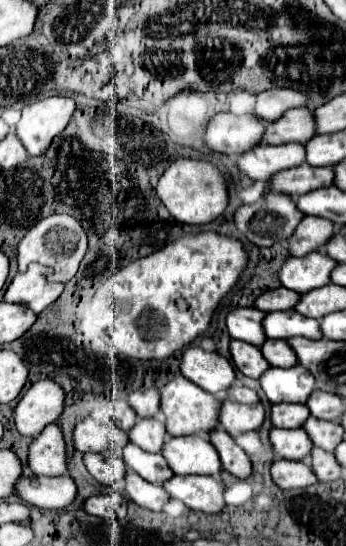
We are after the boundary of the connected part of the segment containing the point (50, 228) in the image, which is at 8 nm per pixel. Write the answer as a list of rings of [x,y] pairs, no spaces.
[[[52,214],[44,220],[40,220],[18,244],[18,270],[26,272],[30,262],[38,262],[44,266],[54,268],[54,274],[50,276],[50,280],[54,282],[68,282],[70,278],[74,278],[74,274],[78,272],[80,260],[86,254],[86,232],[80,226],[80,222],[68,214]]]

